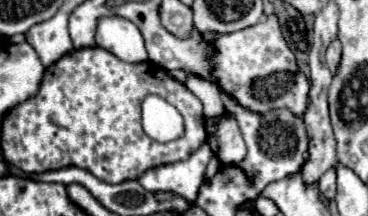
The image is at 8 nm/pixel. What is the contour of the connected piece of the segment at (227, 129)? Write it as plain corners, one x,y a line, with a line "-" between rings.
224,115
220,125
216,125
216,127
206,125
206,129
208,129
208,133
218,135
220,161
224,165
236,165
246,157
246,145
244,145
244,139
240,135
240,129
238,129
238,123
234,121
234,117

